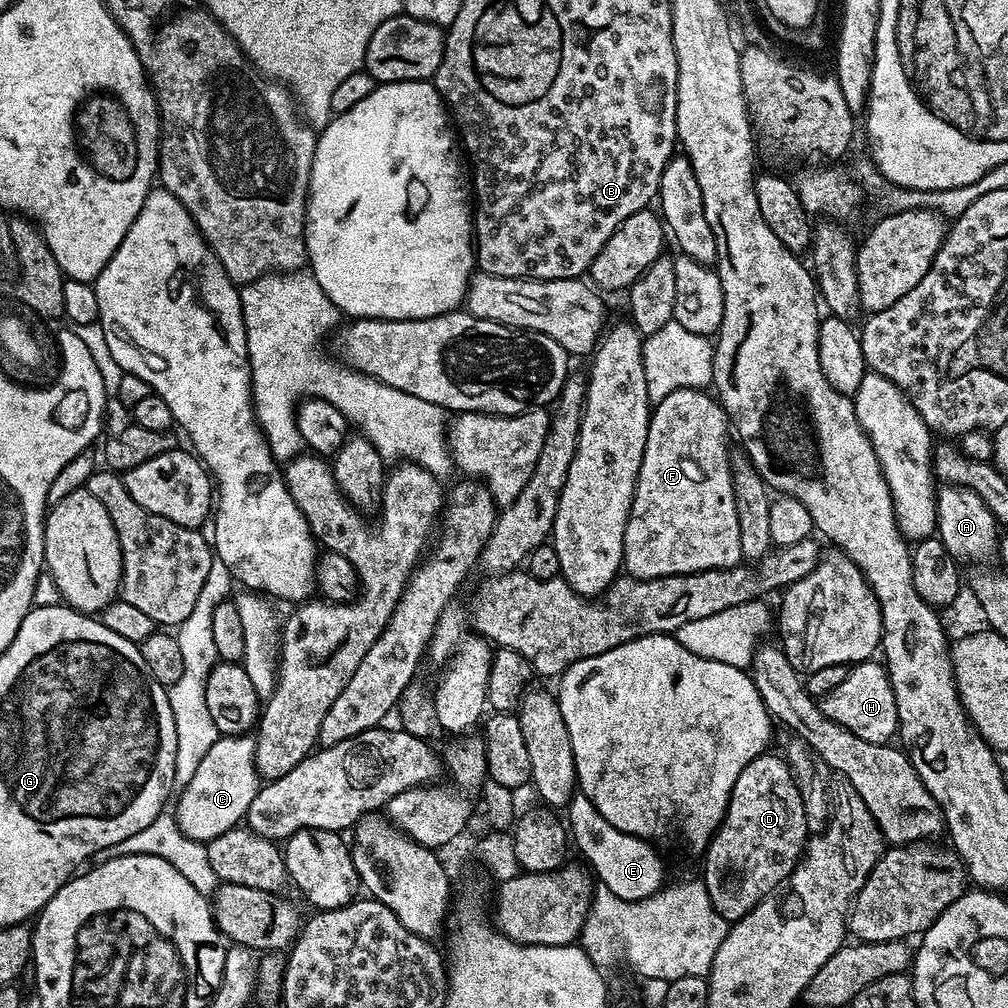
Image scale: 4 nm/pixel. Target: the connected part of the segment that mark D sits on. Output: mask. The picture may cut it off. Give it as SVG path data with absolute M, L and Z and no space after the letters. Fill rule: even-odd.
M765 754L754 758L738 774L728 809L703 853L702 879L722 918L735 922L758 906L793 872L810 839L802 798L794 786L787 760Z

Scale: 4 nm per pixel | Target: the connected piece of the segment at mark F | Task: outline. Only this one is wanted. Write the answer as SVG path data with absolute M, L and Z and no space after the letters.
M683 388L655 401L648 418L646 450L640 453L636 493L626 522L622 568L627 575L635 580L657 580L663 576L734 568L741 563L728 432L730 436L729 418L711 391Z

